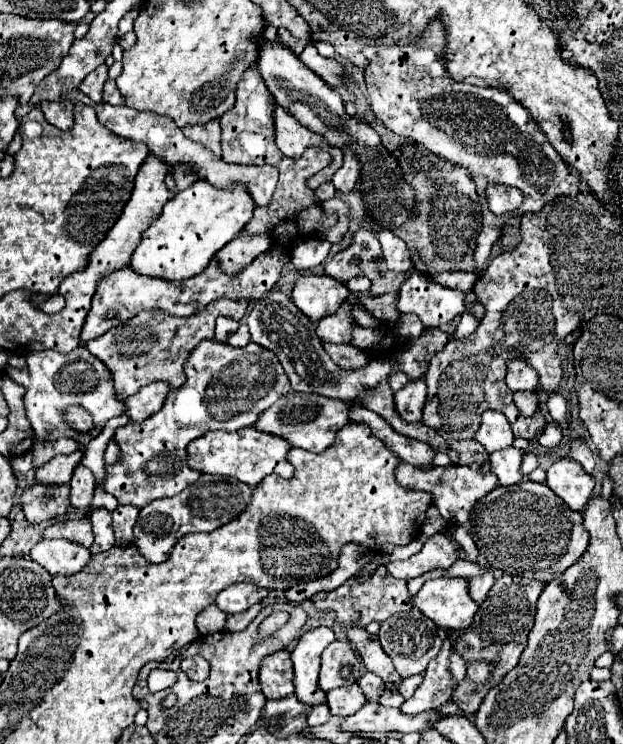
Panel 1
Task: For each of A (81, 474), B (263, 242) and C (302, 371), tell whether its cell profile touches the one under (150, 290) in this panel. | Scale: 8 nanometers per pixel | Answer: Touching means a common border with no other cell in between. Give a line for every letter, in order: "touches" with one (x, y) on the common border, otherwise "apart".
A: apart
B: touches (243, 266)
C: touches (265, 295)

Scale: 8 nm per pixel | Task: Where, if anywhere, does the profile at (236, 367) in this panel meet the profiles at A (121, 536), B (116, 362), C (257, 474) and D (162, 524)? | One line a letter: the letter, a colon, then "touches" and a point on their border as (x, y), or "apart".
A: touches (130, 504)
B: touches (186, 359)
C: touches (204, 434)
D: touches (173, 494)

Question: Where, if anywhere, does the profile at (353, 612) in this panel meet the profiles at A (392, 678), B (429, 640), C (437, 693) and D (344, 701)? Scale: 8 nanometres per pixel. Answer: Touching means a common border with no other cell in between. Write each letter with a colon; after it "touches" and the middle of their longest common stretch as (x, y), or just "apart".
A: touches (356, 625)
B: touches (397, 613)
C: apart
D: apart

